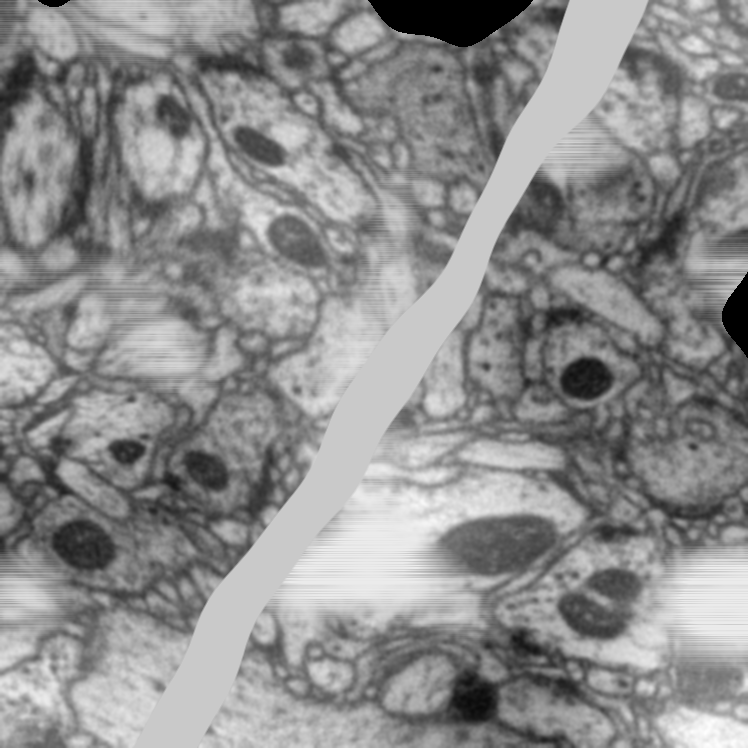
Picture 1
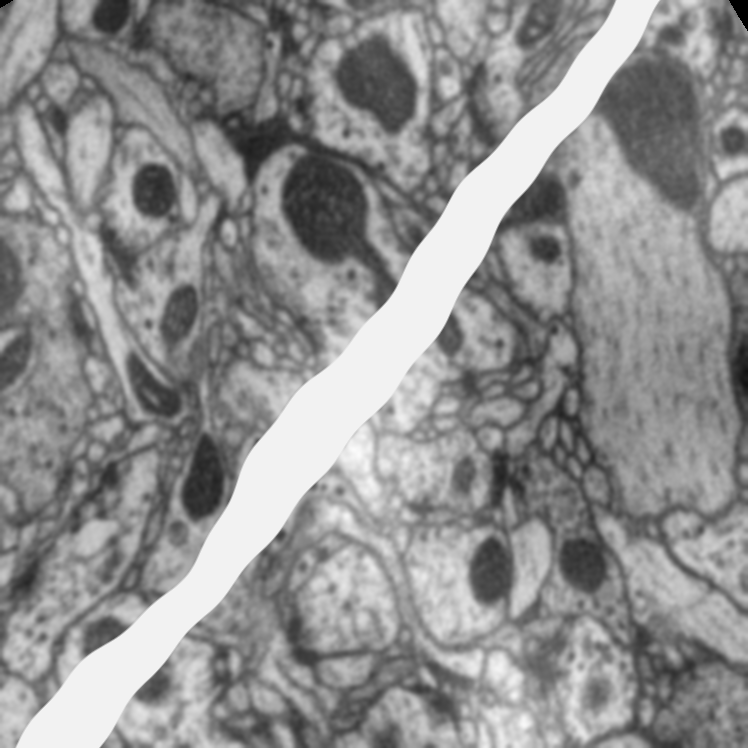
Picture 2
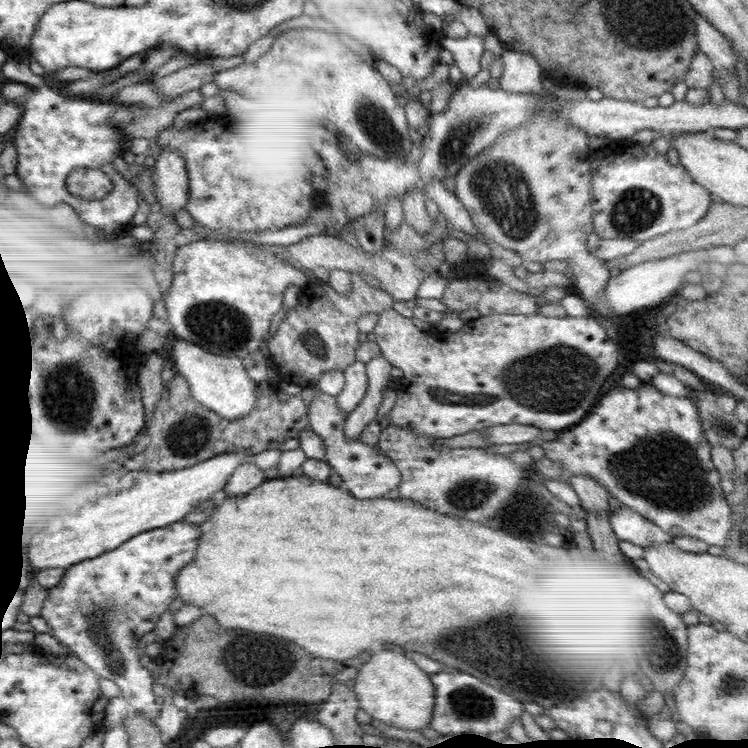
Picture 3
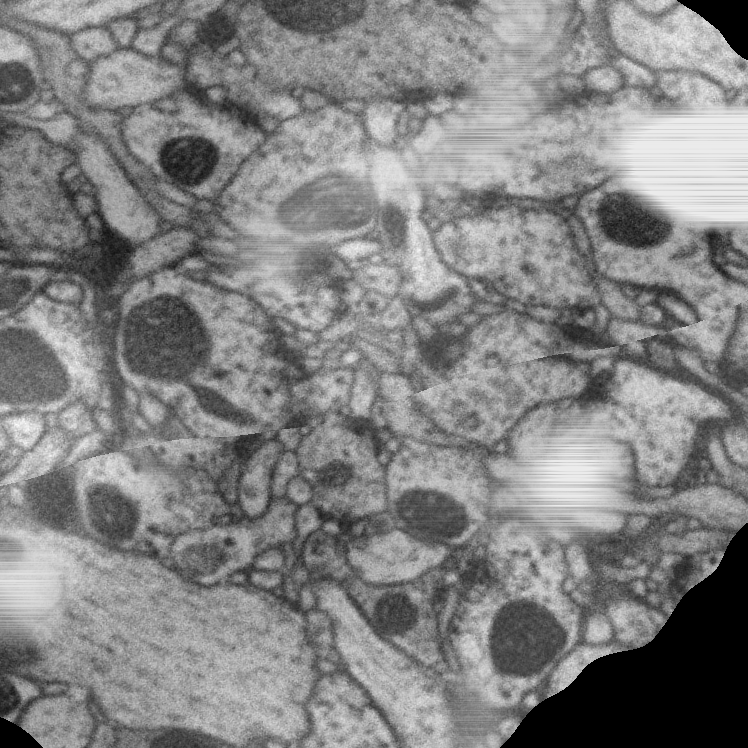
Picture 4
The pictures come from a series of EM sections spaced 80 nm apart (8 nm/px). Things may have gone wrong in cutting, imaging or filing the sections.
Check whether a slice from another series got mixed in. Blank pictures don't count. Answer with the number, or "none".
none

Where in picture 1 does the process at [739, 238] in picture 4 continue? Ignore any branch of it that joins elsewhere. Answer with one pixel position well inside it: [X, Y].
[54, 33]

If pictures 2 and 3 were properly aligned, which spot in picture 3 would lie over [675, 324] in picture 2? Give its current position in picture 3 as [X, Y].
[325, 596]

